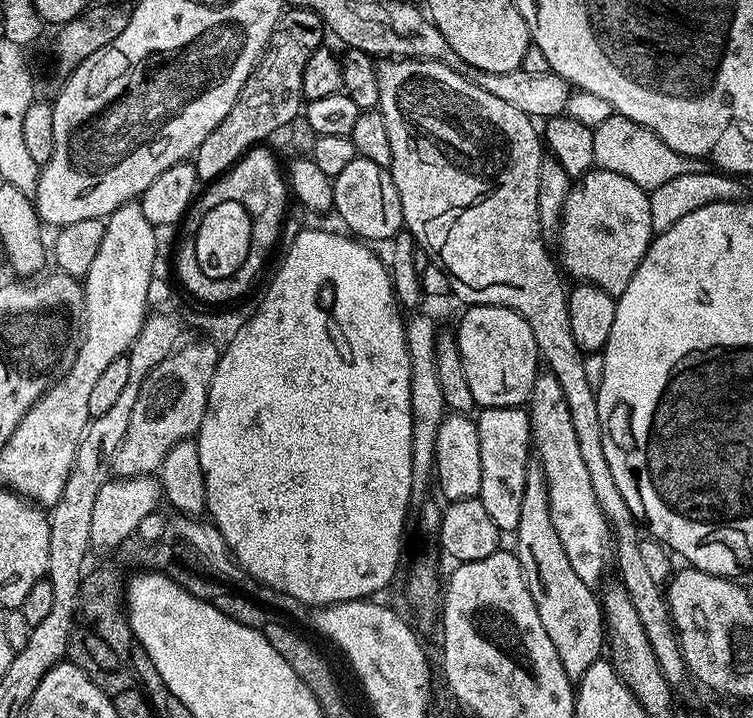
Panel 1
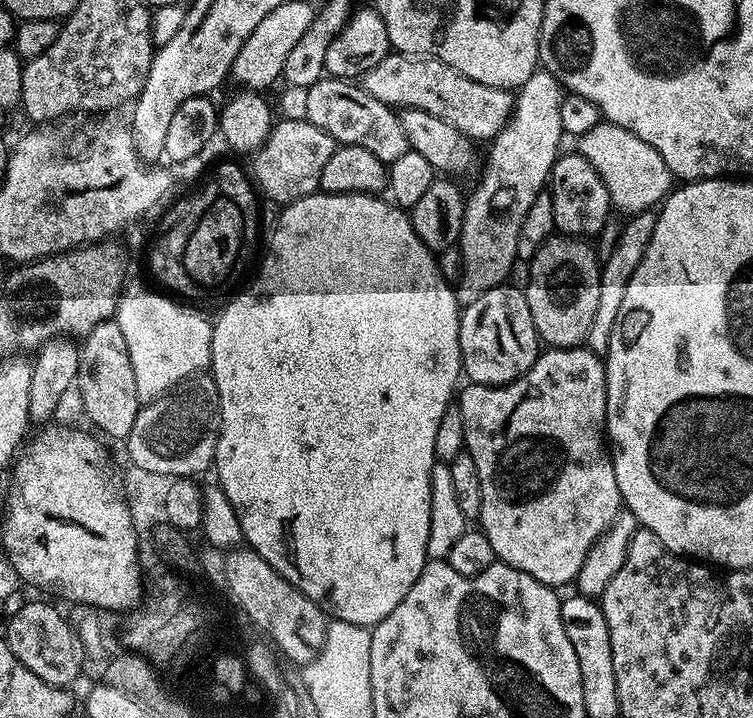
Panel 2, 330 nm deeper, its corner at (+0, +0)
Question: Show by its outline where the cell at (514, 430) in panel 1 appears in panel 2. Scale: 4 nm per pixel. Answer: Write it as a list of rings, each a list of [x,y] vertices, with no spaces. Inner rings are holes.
[[[587,346],[578,348],[548,348],[541,351],[537,355],[536,361],[530,366],[530,370],[525,376],[520,376],[514,382],[509,384],[474,384],[471,382],[465,383],[458,392],[458,405],[461,410],[462,425],[465,426],[465,440],[464,446],[470,454],[470,458],[474,458],[474,467],[478,469],[478,479],[482,482],[482,510],[480,511],[480,519],[478,521],[479,527],[484,532],[486,538],[490,540],[493,546],[493,554],[495,559],[501,564],[509,564],[514,566],[514,570],[522,570],[526,574],[530,574],[530,578],[538,578],[538,582],[542,582],[546,586],[555,588],[557,590],[563,589],[563,584],[568,584],[575,578],[579,572],[585,571],[588,563],[588,552],[594,546],[594,542],[603,536],[608,527],[614,522],[614,518],[622,511],[622,501],[620,499],[620,491],[618,490],[618,478],[614,474],[614,466],[612,465],[612,456],[610,455],[609,445],[606,443],[606,406],[608,405],[608,379],[604,373],[605,361],[601,359],[597,353],[593,352]]]

